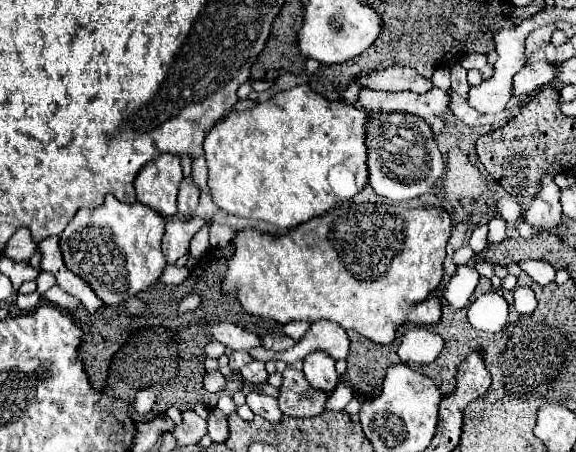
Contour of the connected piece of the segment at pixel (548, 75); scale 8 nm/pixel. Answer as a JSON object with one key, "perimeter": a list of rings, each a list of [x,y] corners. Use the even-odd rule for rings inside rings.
{"perimeter":[[[532,63],[524,65],[520,73],[514,75],[514,95],[528,95],[548,83],[554,81],[554,65],[552,63]]]}

